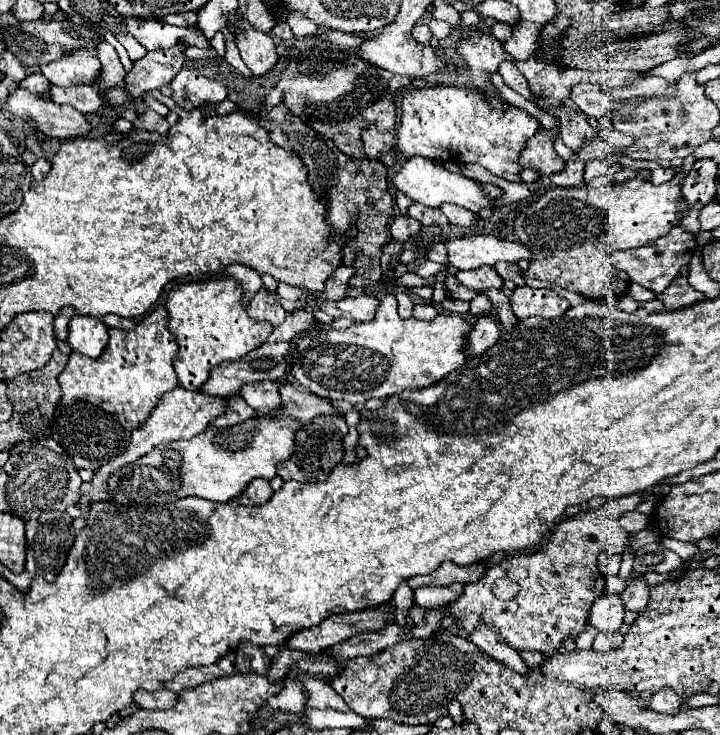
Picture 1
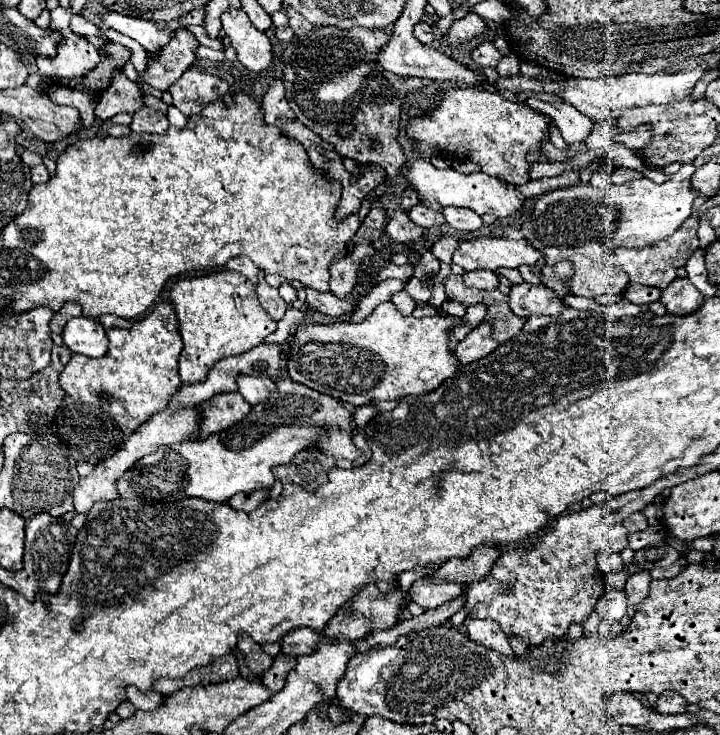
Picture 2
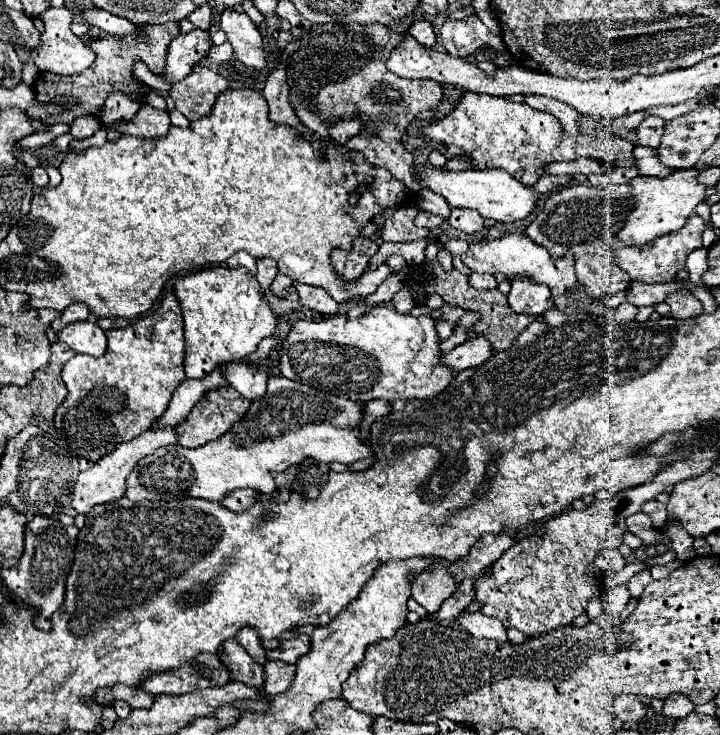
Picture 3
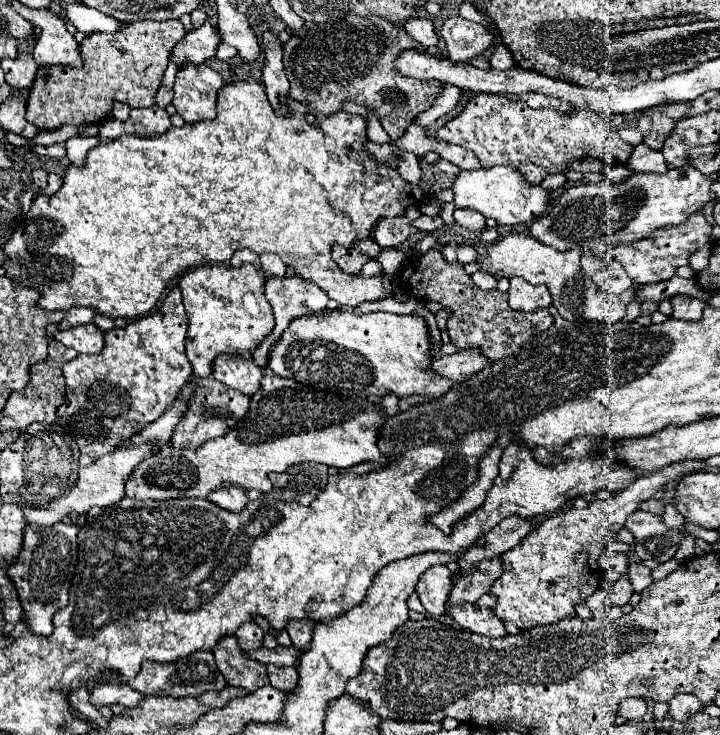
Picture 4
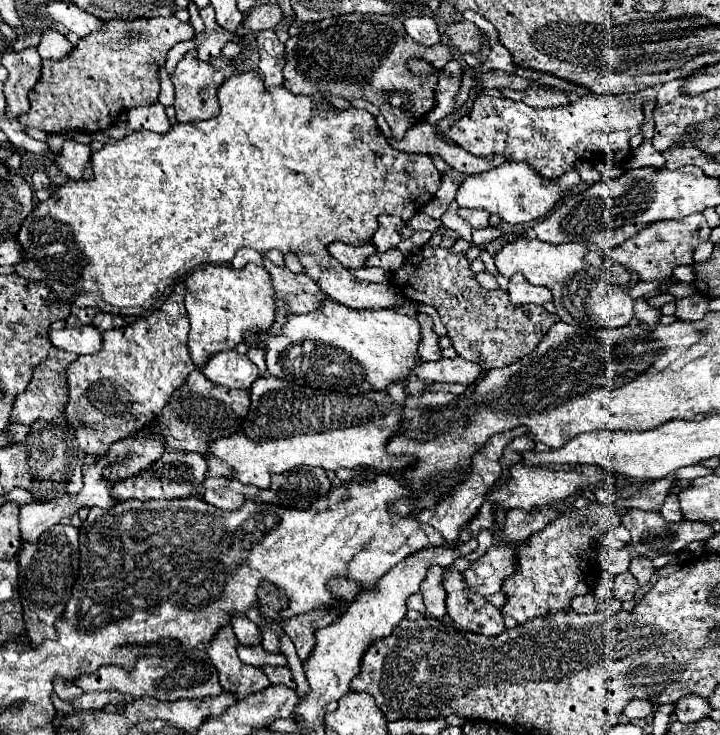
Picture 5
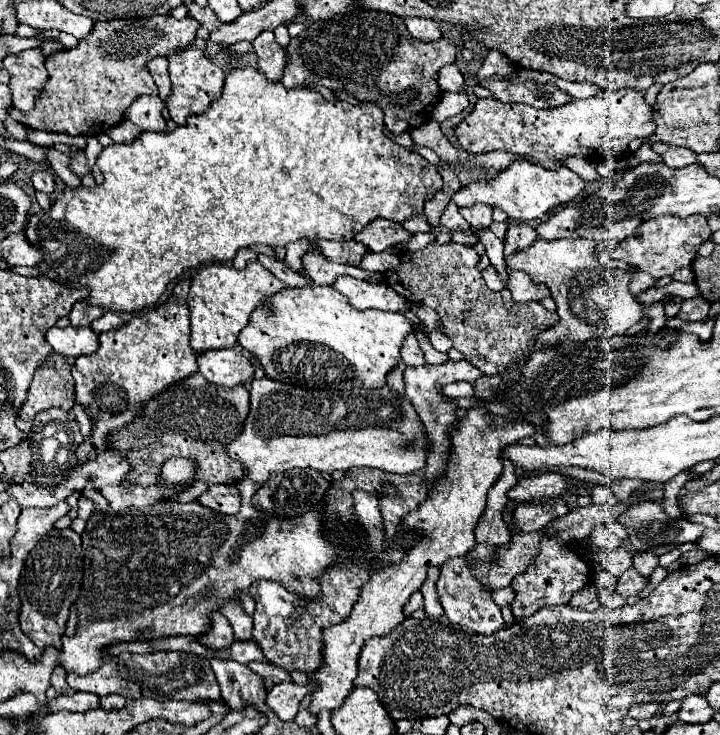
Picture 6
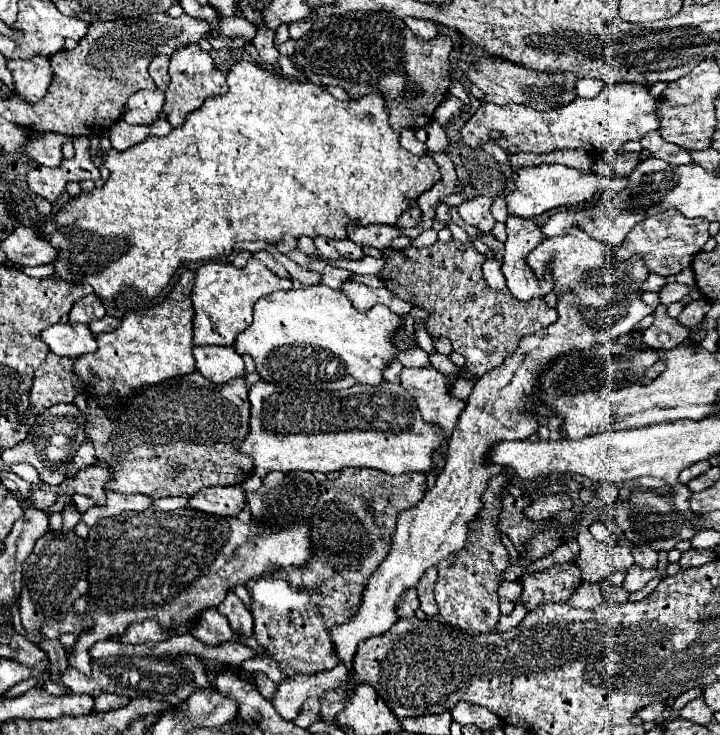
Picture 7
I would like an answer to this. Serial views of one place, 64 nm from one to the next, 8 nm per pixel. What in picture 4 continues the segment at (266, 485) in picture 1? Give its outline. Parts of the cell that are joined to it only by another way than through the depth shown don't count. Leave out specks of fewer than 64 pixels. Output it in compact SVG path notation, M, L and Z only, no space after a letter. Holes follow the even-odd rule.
M236 486L220 488L220 492L214 492L214 494L210 496L210 500L212 500L214 504L218 504L220 508L230 510L230 512L240 512L240 510L244 510L246 504L248 504L246 490L244 490L244 488L236 488Z

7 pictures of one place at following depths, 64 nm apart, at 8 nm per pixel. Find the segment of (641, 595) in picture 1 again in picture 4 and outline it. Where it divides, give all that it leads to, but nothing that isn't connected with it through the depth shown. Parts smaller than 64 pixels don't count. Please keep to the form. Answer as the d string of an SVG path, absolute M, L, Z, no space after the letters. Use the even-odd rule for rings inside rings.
M630 564L628 568L630 572L630 582L634 592L642 592L646 586L652 584L652 576L650 576L650 568L644 564Z

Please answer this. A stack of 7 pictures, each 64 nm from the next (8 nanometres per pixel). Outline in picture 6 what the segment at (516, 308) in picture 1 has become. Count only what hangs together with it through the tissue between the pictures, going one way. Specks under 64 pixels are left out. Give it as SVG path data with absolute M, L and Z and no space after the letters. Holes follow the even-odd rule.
M508 272L508 290L512 292L512 300L516 302L542 302L544 298L550 296L550 290L544 284L532 284L532 280L528 276L524 276L524 272Z

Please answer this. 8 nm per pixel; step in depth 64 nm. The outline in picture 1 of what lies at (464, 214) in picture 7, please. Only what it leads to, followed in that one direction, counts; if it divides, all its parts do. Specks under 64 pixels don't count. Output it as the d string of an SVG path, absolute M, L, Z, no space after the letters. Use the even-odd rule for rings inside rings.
M442 204L440 210L456 226L472 226L472 224L476 224L476 216L472 212L468 212L468 210L456 206L456 204Z

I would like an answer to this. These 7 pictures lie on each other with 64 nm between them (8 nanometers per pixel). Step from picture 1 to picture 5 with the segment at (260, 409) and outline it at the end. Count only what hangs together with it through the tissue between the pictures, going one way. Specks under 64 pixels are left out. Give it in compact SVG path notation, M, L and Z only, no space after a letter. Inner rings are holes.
M236 350L220 352L208 360L204 374L226 388L240 388L250 392L252 382L260 376L258 368L248 360L248 356L240 356Z

